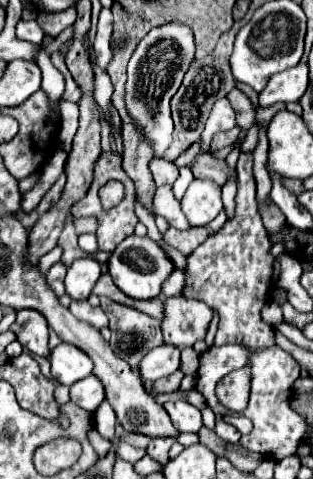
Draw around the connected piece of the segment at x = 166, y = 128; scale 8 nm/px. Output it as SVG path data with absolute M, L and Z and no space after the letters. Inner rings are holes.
M165 23L151 29L135 47L129 65L127 65L127 83L125 83L125 107L133 125L139 131L141 139L147 141L153 149L155 159L163 159L165 151L173 143L173 121L169 113L169 101L177 93L183 75L191 67L195 57L195 37L187 25Z

